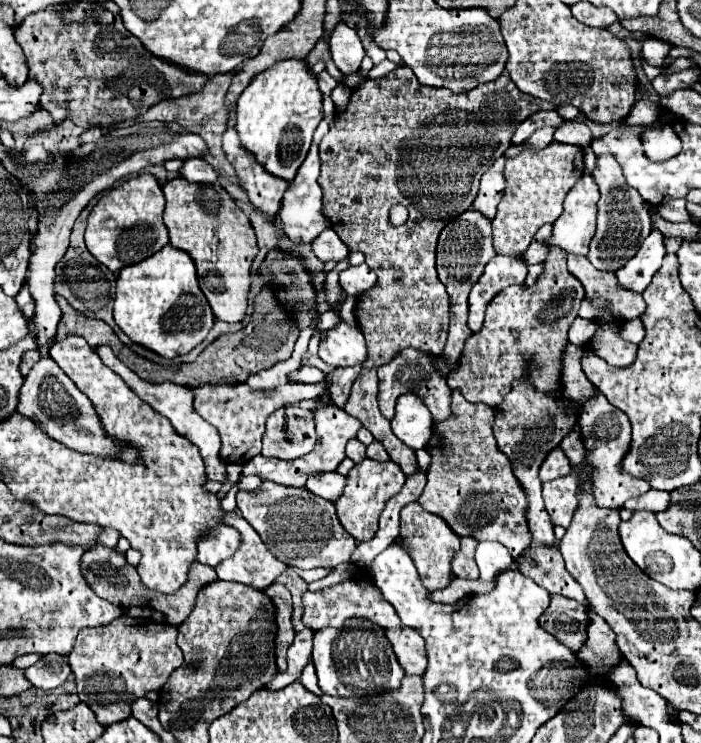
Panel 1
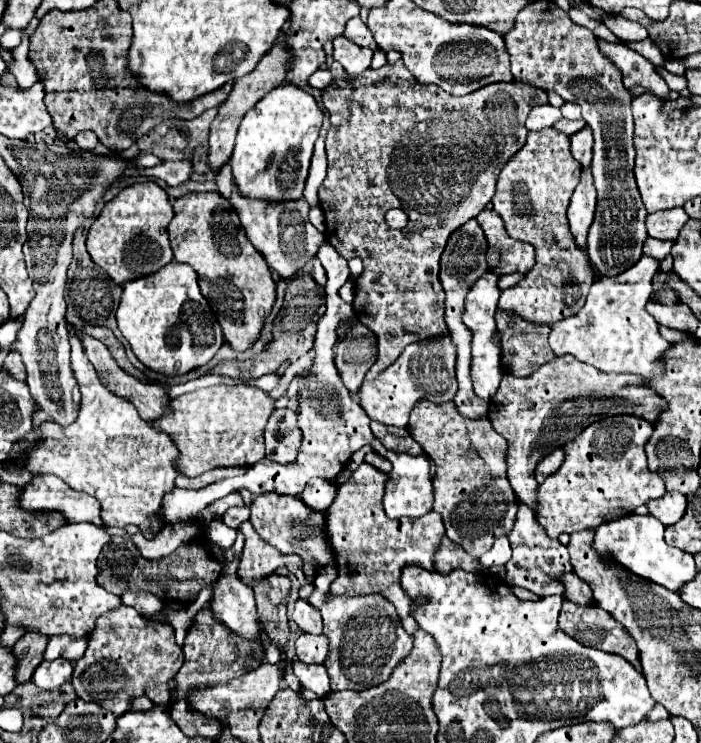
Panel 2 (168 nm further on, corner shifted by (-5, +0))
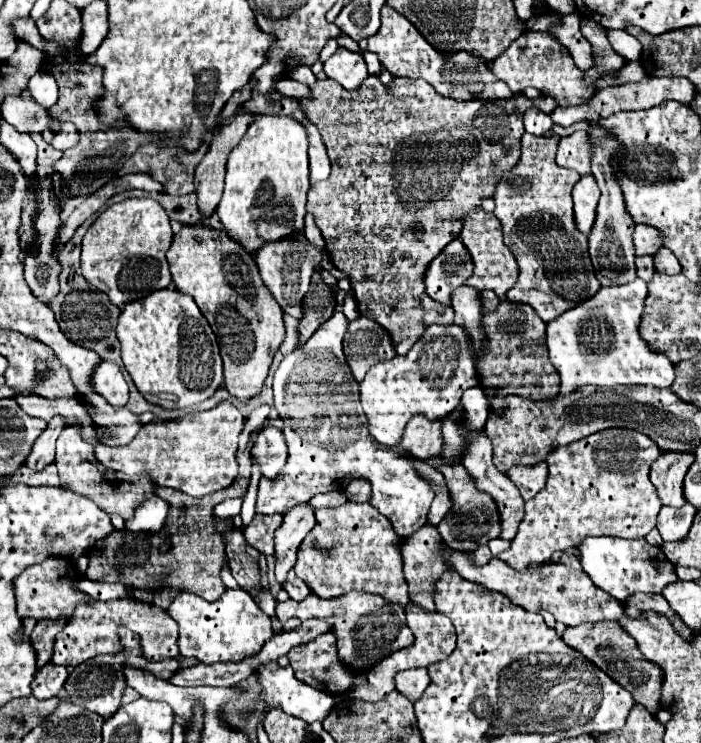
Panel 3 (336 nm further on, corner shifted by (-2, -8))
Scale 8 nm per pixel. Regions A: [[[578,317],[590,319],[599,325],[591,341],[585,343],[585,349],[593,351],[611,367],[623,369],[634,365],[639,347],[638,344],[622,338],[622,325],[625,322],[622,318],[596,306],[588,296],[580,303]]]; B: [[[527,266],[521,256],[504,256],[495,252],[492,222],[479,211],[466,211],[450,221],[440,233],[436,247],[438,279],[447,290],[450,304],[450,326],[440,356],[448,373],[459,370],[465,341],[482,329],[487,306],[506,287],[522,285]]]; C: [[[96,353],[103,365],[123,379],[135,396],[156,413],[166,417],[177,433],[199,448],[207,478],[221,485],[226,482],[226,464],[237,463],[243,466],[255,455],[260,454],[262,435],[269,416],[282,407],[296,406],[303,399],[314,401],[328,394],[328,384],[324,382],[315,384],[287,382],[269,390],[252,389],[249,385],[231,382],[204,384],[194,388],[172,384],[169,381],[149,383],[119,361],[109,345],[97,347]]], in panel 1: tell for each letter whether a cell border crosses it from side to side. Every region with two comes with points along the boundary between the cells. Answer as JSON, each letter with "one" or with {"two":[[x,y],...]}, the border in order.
{"A":"one","B":{"two":[[497,253],[483,268],[467,296],[467,325],[472,333]]},"C":{"two":[[191,388],[191,407],[218,433],[218,456],[225,464]]}}

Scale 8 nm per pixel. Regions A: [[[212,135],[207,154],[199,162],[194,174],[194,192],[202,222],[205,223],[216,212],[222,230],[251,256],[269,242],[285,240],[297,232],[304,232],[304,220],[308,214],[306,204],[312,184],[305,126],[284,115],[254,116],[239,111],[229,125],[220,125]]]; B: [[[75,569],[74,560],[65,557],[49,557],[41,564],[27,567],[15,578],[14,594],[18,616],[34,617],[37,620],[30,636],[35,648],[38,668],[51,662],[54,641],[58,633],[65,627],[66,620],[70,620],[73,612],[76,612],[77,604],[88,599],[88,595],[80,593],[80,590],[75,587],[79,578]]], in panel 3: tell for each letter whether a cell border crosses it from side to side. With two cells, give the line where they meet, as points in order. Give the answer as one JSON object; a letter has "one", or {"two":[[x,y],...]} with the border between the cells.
{"A":{"two":[[255,116],[228,154],[223,189],[216,211]]},"B":{"two":[[37,620],[58,618],[65,620]]}}

